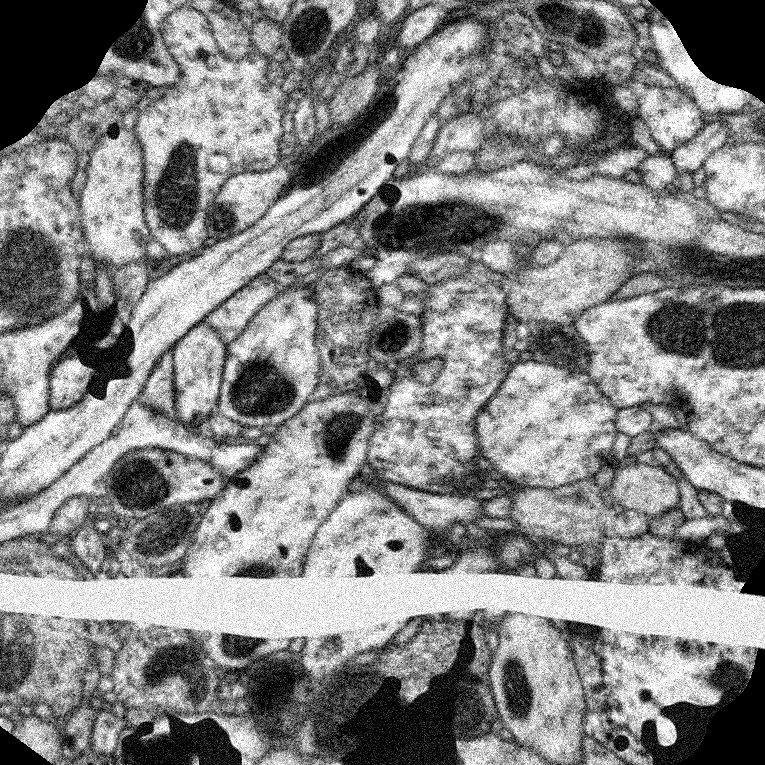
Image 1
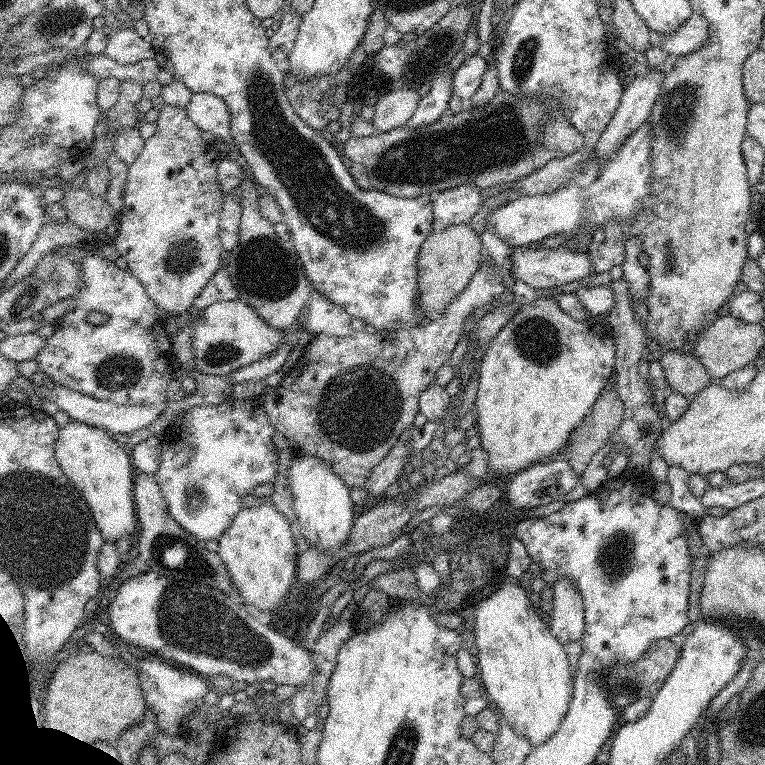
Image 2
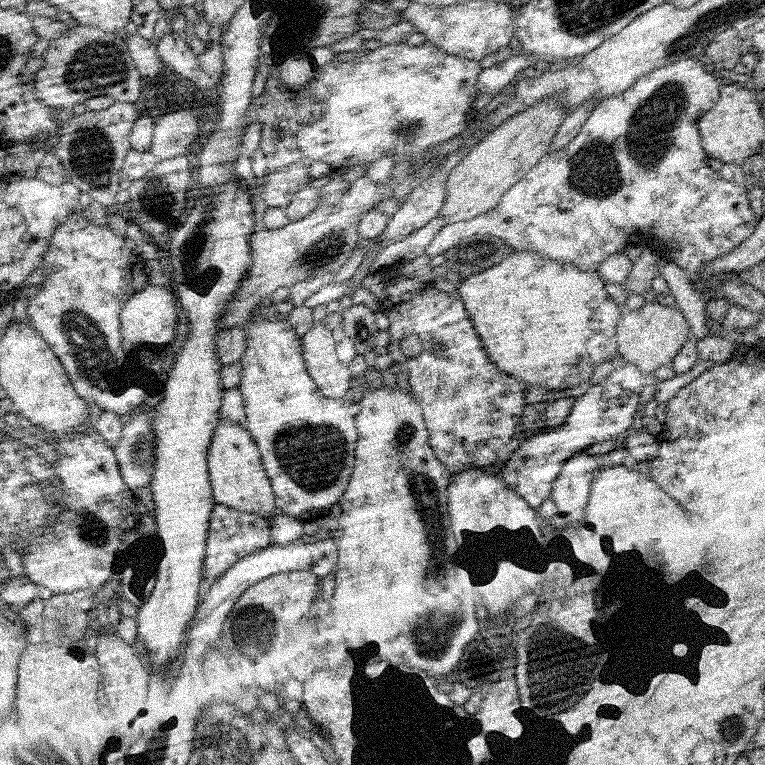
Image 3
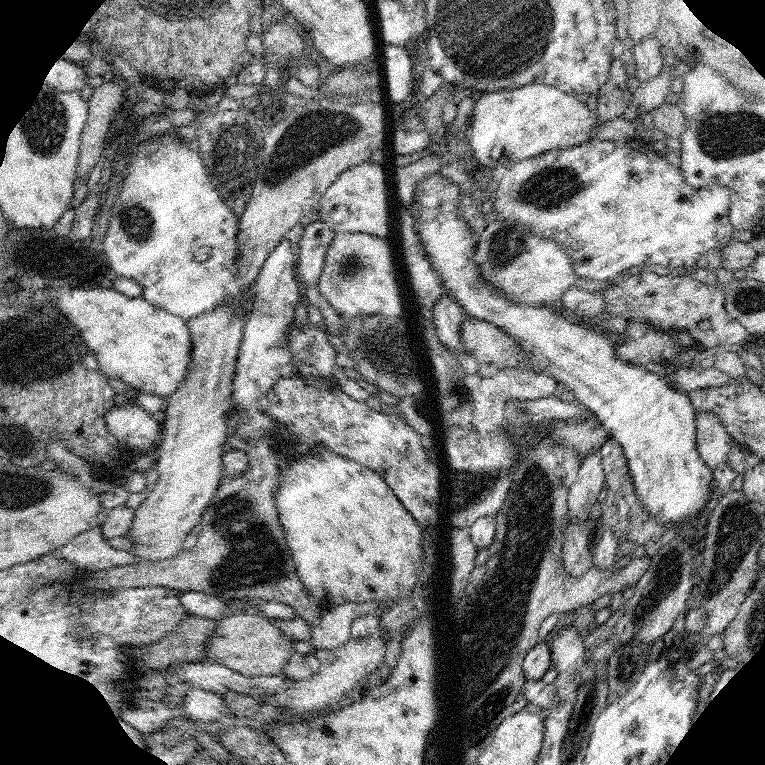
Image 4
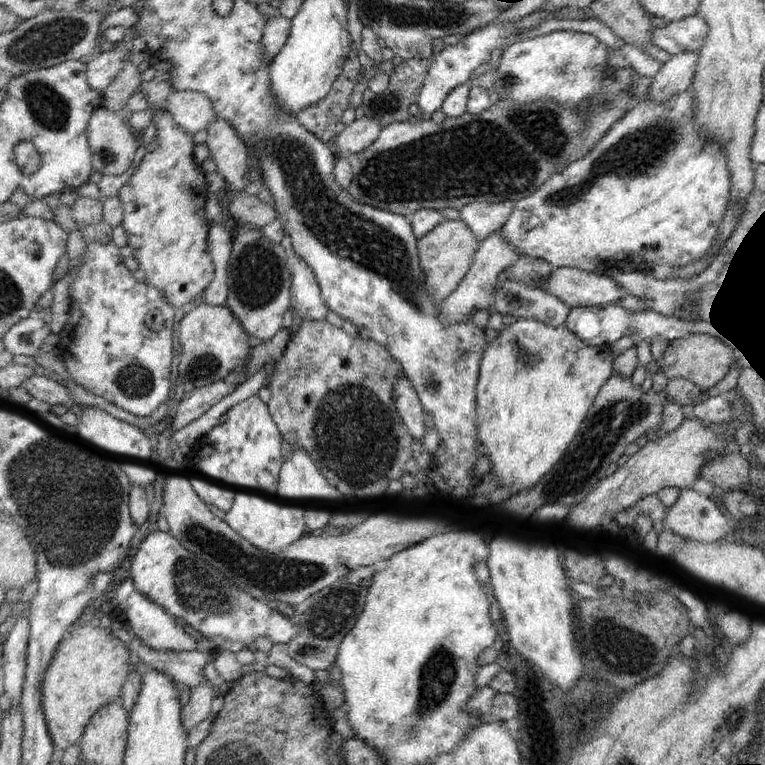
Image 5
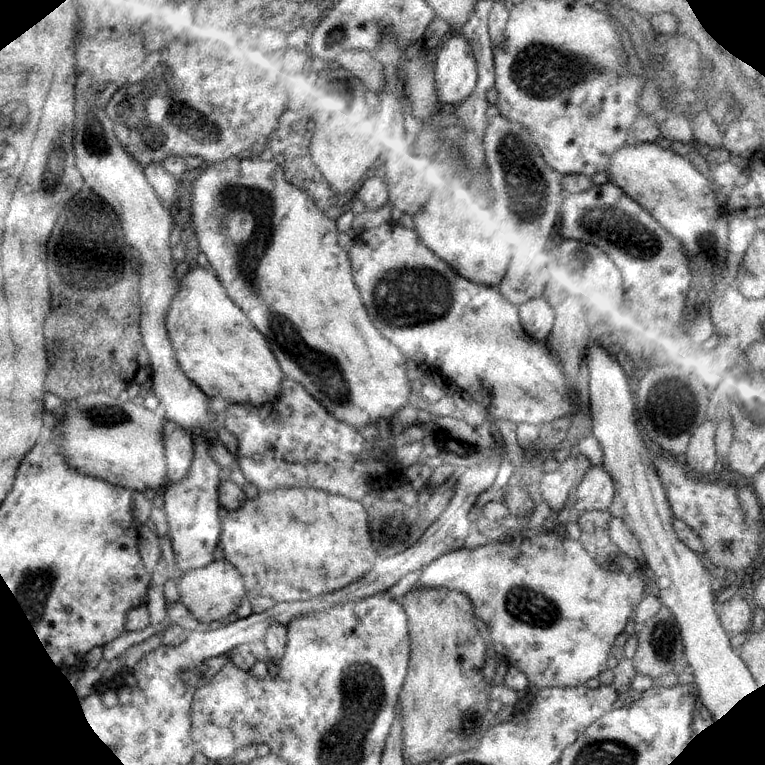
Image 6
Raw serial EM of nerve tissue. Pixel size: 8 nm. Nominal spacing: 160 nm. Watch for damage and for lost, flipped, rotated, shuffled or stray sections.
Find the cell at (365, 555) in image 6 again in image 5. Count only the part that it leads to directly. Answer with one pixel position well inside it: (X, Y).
(535, 394)

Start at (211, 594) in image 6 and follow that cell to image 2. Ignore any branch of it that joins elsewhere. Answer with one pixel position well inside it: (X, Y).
(727, 345)

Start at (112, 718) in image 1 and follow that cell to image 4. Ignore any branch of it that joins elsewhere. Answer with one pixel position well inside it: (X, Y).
(64, 76)

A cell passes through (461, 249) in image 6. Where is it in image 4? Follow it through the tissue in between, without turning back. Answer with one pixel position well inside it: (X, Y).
(361, 200)

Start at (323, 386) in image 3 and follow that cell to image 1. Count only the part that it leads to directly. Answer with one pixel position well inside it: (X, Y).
(687, 244)

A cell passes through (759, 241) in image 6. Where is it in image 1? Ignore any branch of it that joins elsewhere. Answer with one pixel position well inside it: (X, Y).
(224, 123)

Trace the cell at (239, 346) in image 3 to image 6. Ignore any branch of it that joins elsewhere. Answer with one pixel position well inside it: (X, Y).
(535, 317)

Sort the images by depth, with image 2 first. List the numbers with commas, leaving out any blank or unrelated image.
2, 5, 4, 1, 3, 6

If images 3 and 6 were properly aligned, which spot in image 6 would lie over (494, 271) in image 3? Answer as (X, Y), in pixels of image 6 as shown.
(354, 541)

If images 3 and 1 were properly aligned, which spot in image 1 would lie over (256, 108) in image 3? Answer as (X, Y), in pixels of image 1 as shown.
(463, 46)

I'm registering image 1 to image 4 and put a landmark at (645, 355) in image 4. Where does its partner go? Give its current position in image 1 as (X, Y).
(369, 105)

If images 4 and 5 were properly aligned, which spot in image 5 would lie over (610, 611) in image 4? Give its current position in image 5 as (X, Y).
(397, 48)

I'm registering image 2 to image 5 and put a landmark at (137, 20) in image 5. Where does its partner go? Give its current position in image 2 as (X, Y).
(145, 13)

